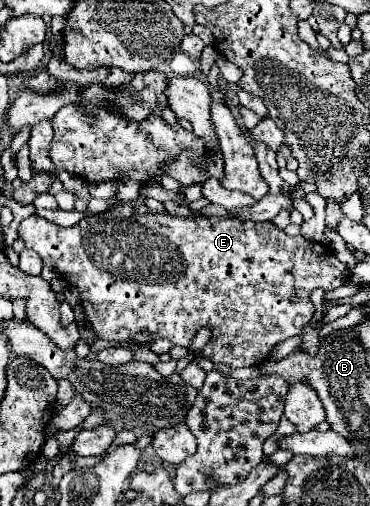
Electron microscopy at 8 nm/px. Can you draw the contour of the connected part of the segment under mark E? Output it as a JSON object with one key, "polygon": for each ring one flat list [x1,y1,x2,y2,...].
{"polygon":[[124,205,124,207,114,207,110,211,98,213,98,215,86,215,80,223,72,225,72,227,58,227,48,223,46,219,34,214,23,220,18,227,18,235,20,239,24,239,25,247,36,251,44,265,54,267,60,275,64,275,64,279,74,285,80,293,80,301,86,313,86,319,90,323,90,327,94,329,94,333,100,339,108,339,114,341,118,345,122,343,150,343,154,339,168,339,172,345,180,345,180,347,188,347,194,339,194,335,198,333,198,329,208,327,212,331,210,341,198,351,200,357,210,359,214,365,230,365,232,369,238,367,254,367,266,361,268,353,272,351,272,347,288,337,296,337,302,333,302,329,310,323,312,315,314,315,314,305,310,301,310,291,316,287,322,287,324,291,332,291,340,285,344,285,348,281,348,265,338,261,338,257,330,251,330,247,324,247,322,243,314,243,304,239,302,235,290,237,286,235,280,227,276,227,274,223,266,221,266,223,254,223,254,221,240,221,240,219,222,219,222,217,180,217,180,215,170,215,170,213,154,213,150,211,146,205]]}

